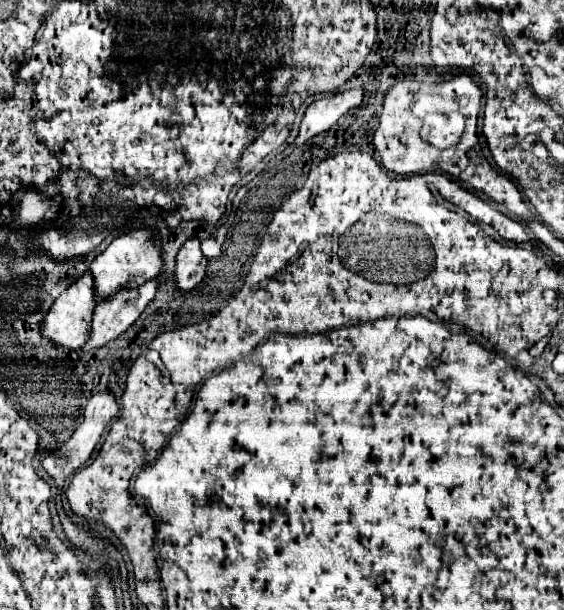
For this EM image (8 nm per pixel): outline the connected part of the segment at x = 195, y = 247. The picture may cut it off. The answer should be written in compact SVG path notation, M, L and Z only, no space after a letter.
M194 236L194 238L186 240L176 256L176 268L174 268L176 288L178 290L192 290L194 286L198 286L198 282L206 274L206 262L208 260L200 252L198 238Z

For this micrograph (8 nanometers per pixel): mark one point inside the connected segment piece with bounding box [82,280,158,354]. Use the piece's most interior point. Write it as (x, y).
(110, 319)

